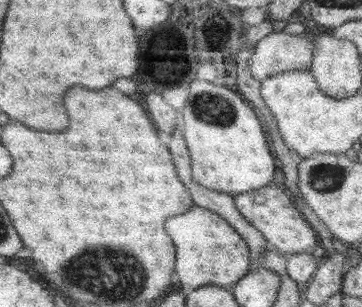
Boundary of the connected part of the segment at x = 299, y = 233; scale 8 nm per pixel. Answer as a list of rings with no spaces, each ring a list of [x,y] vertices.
[[[267,185],[258,190],[237,194],[233,199],[239,213],[254,228],[257,228],[269,242],[269,246],[276,249],[281,255],[314,251],[317,247],[316,231],[301,214],[296,202],[291,199],[286,190]]]

